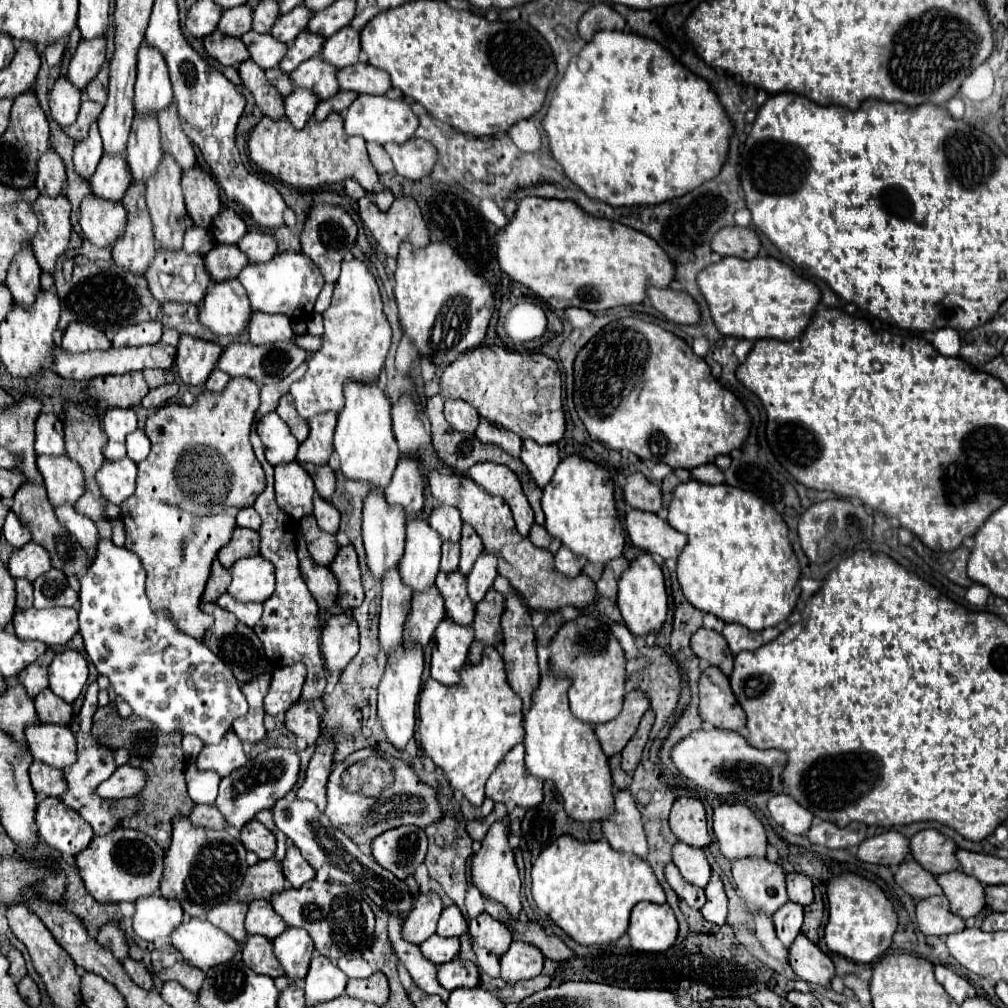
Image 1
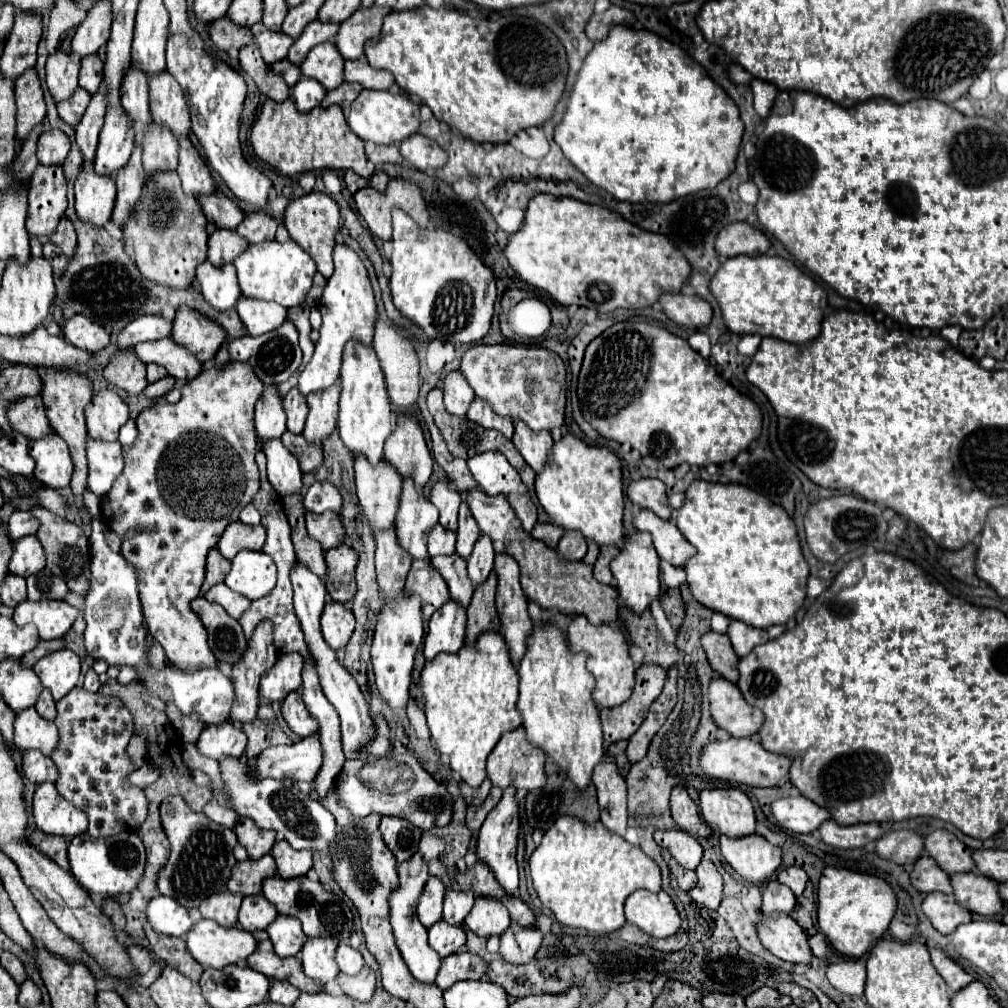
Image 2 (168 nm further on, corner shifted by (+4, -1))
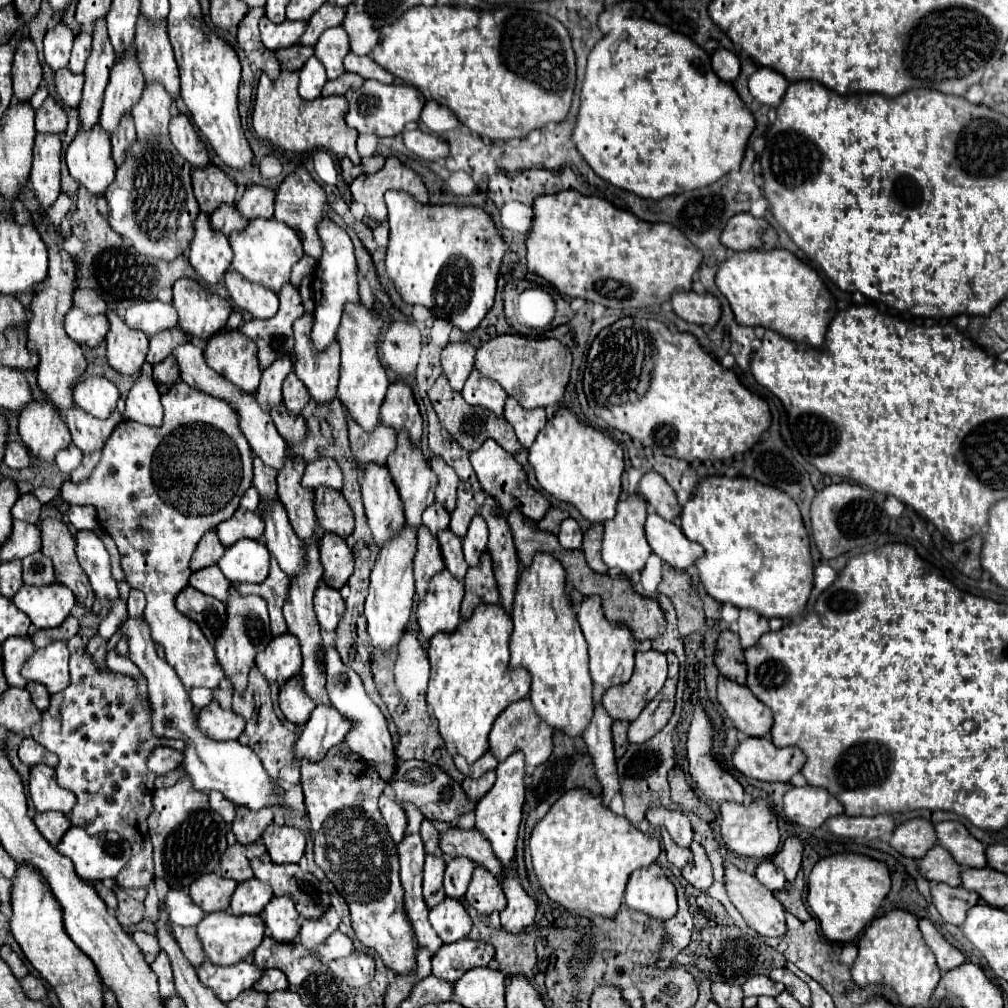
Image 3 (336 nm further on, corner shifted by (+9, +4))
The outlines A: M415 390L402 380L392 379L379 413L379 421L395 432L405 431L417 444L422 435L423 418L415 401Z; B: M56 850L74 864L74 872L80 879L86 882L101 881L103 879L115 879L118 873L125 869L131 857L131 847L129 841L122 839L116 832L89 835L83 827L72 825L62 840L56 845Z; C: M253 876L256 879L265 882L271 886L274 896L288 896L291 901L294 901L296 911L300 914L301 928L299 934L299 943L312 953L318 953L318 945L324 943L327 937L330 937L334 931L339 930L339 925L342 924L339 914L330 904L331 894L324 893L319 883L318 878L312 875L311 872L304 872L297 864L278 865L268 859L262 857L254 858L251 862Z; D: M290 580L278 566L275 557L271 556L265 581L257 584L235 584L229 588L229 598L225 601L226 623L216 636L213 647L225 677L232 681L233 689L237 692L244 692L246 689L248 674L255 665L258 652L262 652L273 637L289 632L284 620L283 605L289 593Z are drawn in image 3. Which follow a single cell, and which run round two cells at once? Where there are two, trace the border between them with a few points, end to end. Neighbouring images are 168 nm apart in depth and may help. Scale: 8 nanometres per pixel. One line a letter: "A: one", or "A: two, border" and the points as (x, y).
A: one
B: one
C: two, border (330, 904), (315, 919), (302, 919)
D: two, border (234, 585), (243, 594), (254, 593), (264, 599), (269, 617), (270, 632), (273, 636)

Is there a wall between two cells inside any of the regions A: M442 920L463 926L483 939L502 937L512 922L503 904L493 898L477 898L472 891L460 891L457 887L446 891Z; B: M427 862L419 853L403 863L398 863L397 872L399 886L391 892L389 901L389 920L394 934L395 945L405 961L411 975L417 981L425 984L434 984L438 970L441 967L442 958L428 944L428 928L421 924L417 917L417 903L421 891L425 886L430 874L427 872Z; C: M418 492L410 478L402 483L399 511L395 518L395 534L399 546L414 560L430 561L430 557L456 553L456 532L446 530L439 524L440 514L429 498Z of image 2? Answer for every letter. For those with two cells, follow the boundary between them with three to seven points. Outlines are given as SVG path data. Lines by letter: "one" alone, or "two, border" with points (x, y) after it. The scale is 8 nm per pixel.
A: two, border (477, 898), (464, 917), (463, 925)
B: one
C: two, border (437, 522), (427, 535), (427, 553), (430, 556)

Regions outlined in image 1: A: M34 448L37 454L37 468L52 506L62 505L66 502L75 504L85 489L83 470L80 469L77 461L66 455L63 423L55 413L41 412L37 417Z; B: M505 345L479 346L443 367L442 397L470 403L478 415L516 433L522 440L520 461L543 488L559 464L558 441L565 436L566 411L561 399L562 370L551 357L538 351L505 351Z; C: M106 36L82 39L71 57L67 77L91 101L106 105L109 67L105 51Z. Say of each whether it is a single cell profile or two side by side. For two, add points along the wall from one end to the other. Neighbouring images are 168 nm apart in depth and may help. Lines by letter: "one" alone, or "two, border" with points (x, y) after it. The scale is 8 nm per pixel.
A: two, border (65, 454), (57, 456), (51, 454), (37, 455)
B: two, border (522, 440), (527, 437), (534, 439), (540, 444), (555, 443)
C: two, border (106, 62), (95, 73), (83, 90)

